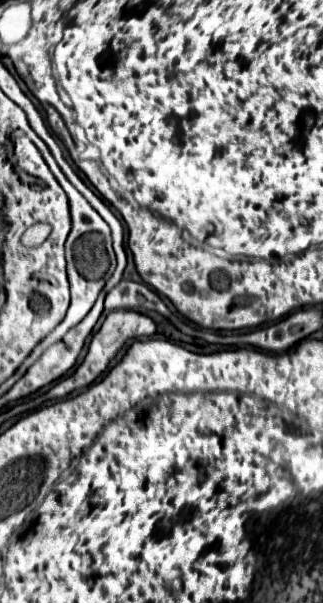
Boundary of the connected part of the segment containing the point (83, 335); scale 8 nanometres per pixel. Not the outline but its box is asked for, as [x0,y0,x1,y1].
[19,296,103,398]

